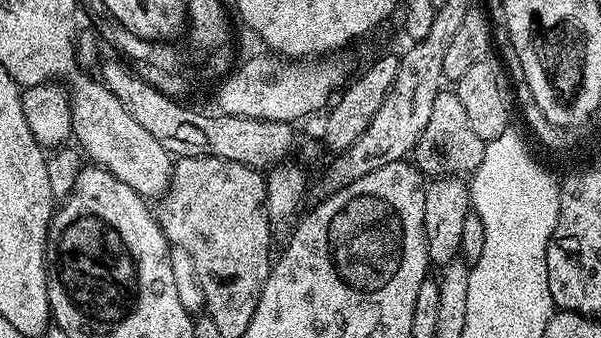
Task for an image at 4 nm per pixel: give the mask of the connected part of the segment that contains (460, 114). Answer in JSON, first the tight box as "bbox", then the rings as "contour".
{"bbox":[414,90,485,178],"contour":[[[442,90],[434,98],[430,122],[426,122],[426,130],[422,130],[416,143],[414,163],[428,178],[464,178],[482,162],[485,143],[474,134],[474,126],[470,126],[470,117],[462,107],[462,98],[454,90]]]}

